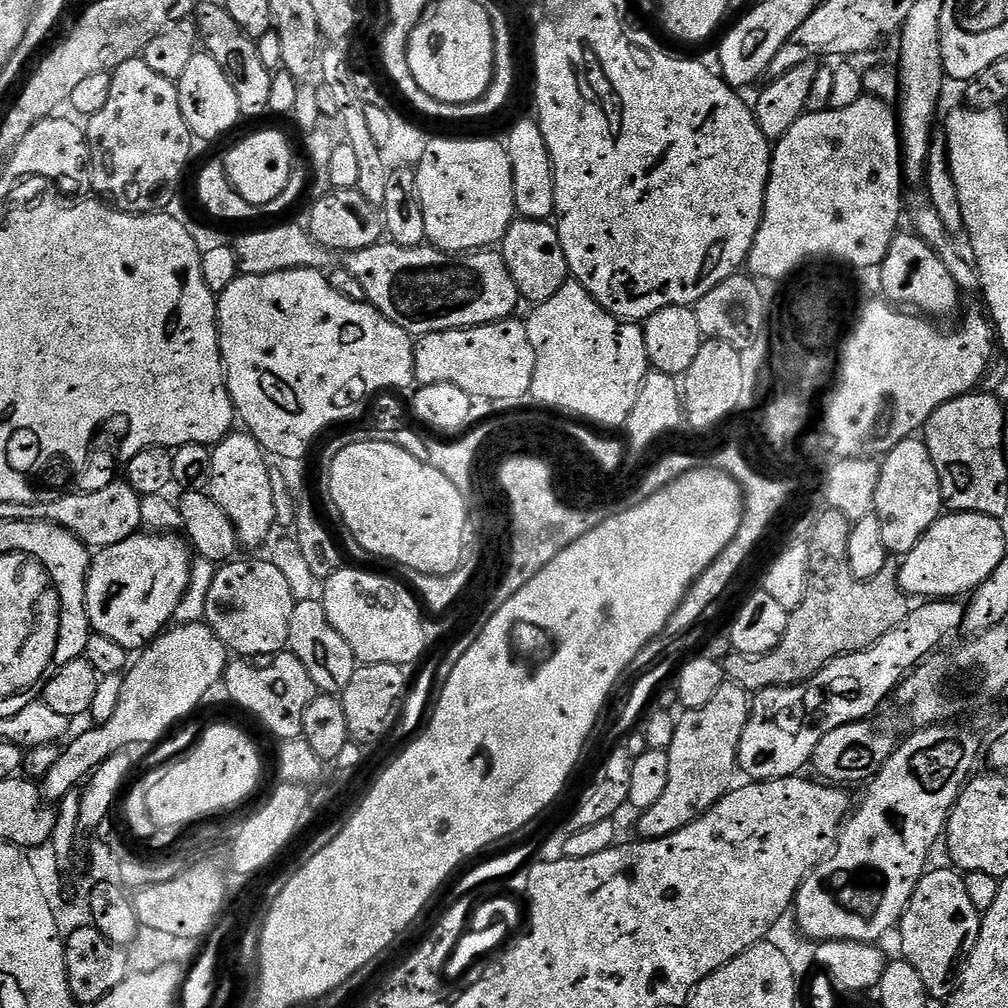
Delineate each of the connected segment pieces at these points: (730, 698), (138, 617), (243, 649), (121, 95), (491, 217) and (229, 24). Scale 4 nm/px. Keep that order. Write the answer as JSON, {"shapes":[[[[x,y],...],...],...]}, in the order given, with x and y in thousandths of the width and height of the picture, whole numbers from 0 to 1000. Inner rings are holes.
{"shapes":[[[[719,674],[700,700],[674,707],[669,736],[665,736],[661,743],[665,752],[665,777],[649,800],[634,807],[634,828],[638,832],[657,831],[685,819],[685,815],[703,806],[720,787],[726,785],[732,771],[732,740],[745,703],[744,688],[728,676]]],[[[174,527],[143,531],[136,530],[108,544],[98,545],[91,552],[85,577],[85,605],[90,626],[113,633],[117,641],[128,645],[142,644],[172,618],[178,599],[186,589],[192,561],[192,549],[182,531]]],[[[239,554],[231,555],[229,558],[223,559],[221,562],[215,563],[214,572],[208,580],[208,587],[204,591],[204,603],[201,612],[201,618],[212,625],[212,629],[216,629],[216,633],[221,637],[227,645],[227,648],[233,649],[238,653],[269,653],[275,647],[281,647],[286,641],[286,630],[288,629],[288,609],[292,609],[292,601],[294,594],[289,588],[288,579],[284,577],[283,570],[275,562],[270,560],[269,555],[262,554],[262,556],[238,556]]],[[[142,58],[121,62],[110,73],[109,98],[85,119],[91,154],[90,189],[121,210],[146,212],[170,207],[192,144],[185,117],[181,117],[181,105],[177,105],[175,80],[161,77]]],[[[429,139],[421,145],[421,152],[417,162],[412,164],[413,180],[415,181],[415,196],[419,196],[419,216],[423,216],[423,238],[428,245],[438,246],[439,250],[470,250],[484,248],[495,243],[504,233],[509,218],[513,217],[512,201],[510,200],[510,181],[508,180],[508,166],[504,156],[504,148],[492,139]]],[[[199,3],[193,13],[192,23],[196,29],[197,39],[200,41],[201,51],[207,52],[212,62],[216,62],[220,69],[224,69],[224,77],[228,77],[228,85],[232,85],[232,90],[236,93],[239,116],[263,114],[266,111],[272,71],[260,63],[255,41],[248,39],[238,29],[236,22],[228,18],[225,7],[221,3]]]]}

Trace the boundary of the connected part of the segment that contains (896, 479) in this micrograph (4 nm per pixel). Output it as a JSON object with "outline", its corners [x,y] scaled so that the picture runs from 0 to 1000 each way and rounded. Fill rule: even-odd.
{"outline":[[[902,435],[891,438],[873,460],[867,505],[875,518],[875,538],[879,538],[881,549],[889,551],[890,548],[893,554],[900,552],[907,542],[911,542],[915,530],[933,515],[937,503],[931,466],[927,466],[923,446],[916,436]]]}

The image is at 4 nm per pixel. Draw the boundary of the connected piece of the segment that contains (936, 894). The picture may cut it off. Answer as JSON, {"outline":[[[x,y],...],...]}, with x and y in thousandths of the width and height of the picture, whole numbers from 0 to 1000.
{"outline":[[[939,860],[918,864],[891,918],[896,951],[911,962],[922,989],[933,994],[939,993],[948,983],[956,953],[972,930],[974,912],[966,895],[962,895],[956,869],[947,860]]]}

